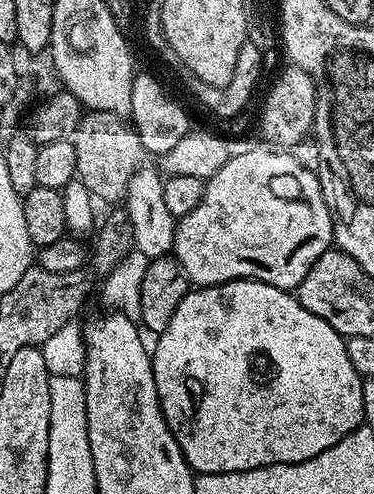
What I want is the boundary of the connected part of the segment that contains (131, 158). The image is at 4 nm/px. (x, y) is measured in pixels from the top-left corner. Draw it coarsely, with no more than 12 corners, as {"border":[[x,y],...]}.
{"border":[[87,110],[69,139],[75,175],[122,201],[145,159],[124,117]]}

